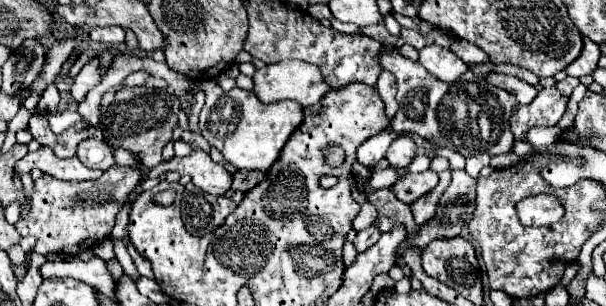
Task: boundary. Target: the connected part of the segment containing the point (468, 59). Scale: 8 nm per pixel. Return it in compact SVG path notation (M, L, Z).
M454 40L449 49L467 64L489 62L487 54L476 45L464 40Z

